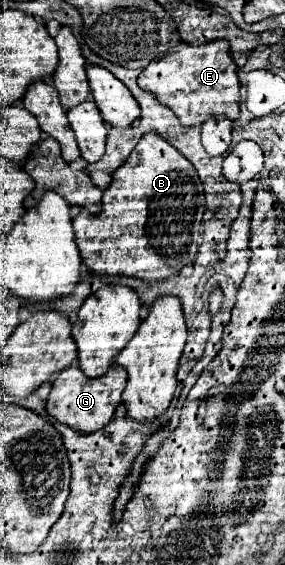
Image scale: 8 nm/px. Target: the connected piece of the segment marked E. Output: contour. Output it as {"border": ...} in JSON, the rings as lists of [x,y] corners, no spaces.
{"border":[[[212,41],[198,47],[180,43],[176,51],[168,51],[166,57],[162,55],[160,59],[154,59],[138,75],[138,87],[152,93],[162,105],[166,105],[184,127],[202,125],[210,117],[236,121],[240,115],[238,67],[228,53],[226,41]]]}

